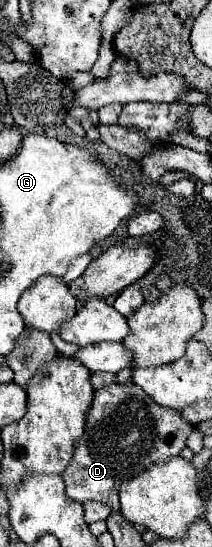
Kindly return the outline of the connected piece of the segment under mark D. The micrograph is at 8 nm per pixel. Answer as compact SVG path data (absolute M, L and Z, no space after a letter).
M111 384L95 390L83 436L75 442L75 452L63 472L67 496L77 502L95 500L119 510L119 486L143 472L149 464L177 456L193 426L177 410L161 408L137 384Z

